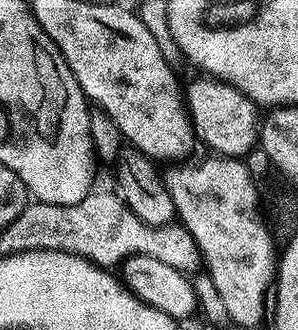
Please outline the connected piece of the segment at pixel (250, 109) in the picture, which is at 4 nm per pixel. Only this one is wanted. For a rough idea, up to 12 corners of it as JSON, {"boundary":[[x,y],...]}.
{"boundary":[[216,79],[187,85],[198,138],[244,159],[259,145],[259,109]]}

